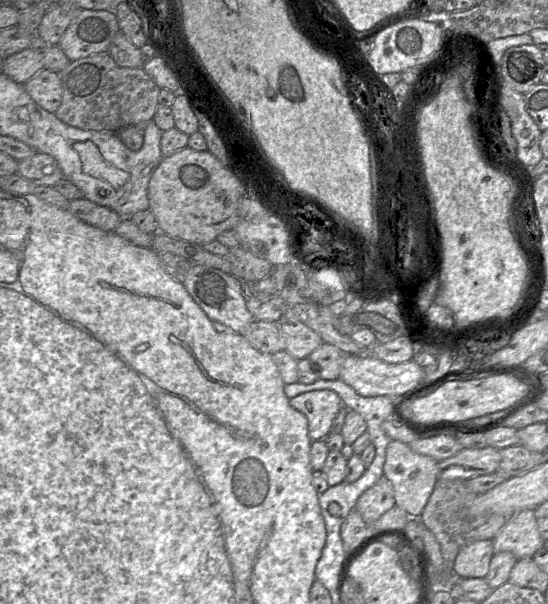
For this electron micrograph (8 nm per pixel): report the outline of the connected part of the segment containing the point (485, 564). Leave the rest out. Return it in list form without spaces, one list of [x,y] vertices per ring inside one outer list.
[[[481,540],[463,546],[454,563],[455,578],[485,578],[493,556],[493,540]]]

